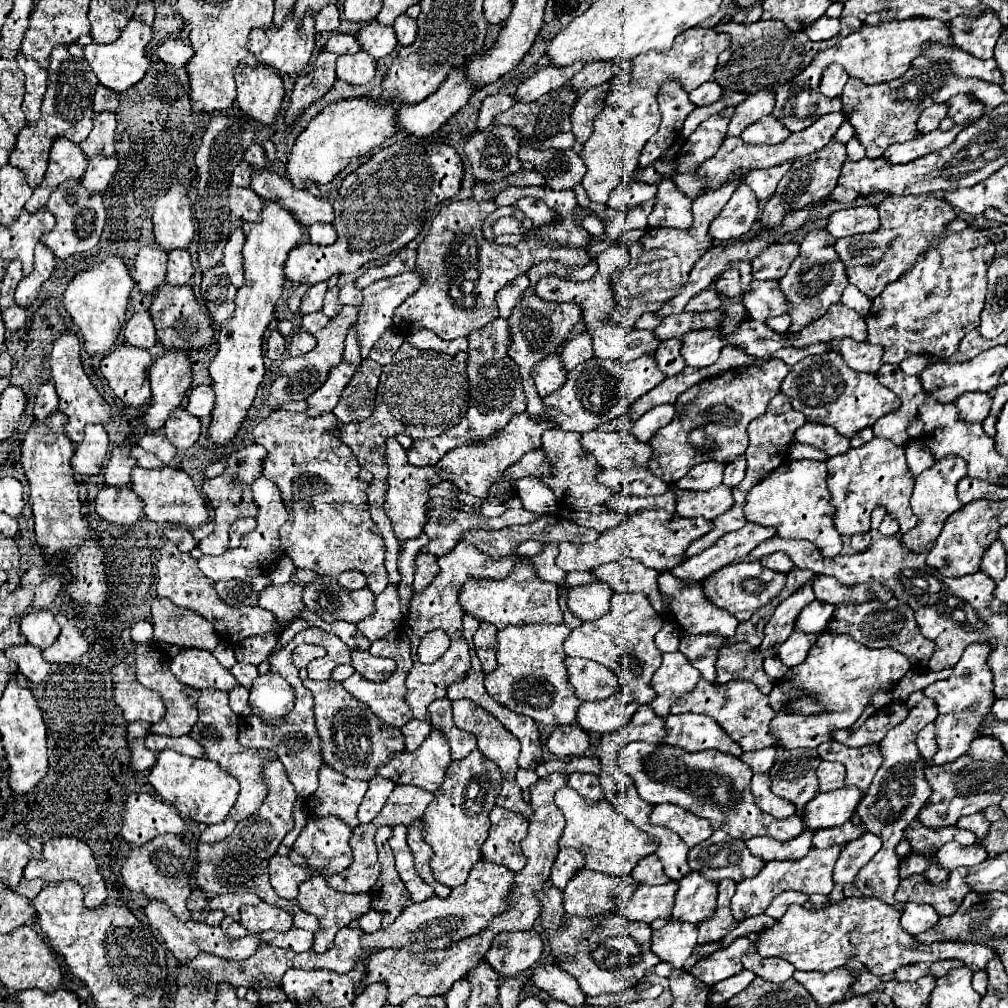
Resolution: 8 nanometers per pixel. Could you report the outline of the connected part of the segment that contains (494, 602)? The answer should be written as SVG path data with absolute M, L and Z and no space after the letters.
M519 562L513 574L505 580L485 580L485 578L469 578L459 590L459 604L461 608L475 616L479 622L495 624L499 630L505 626L525 626L525 624L561 624L563 612L557 604L559 588L551 582L541 582L535 576L533 566L529 562Z

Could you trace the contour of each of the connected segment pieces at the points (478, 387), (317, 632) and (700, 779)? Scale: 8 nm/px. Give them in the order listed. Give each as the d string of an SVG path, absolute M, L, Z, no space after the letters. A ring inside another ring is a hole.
M497 318L497 322L489 322L489 326L475 330L469 334L467 348L467 378L469 378L469 408L457 426L441 432L431 440L415 440L407 450L407 460L413 466L433 466L437 464L449 450L459 448L463 444L481 444L487 438L495 438L501 434L505 424L519 412L525 410L525 392L521 384L521 374L517 364L509 358L509 324L505 318Z
M309 627L299 632L288 645L269 657L270 670L279 673L295 688L297 704L294 705L293 712L289 712L285 718L281 718L277 722L257 720L253 714L239 720L239 744L245 746L245 748L273 750L277 754L277 758L283 762L287 776L293 782L293 786L295 786L295 790L301 798L307 798L309 794L313 794L317 790L317 772L323 766L323 758L321 758L321 738L319 738L315 726L314 699L311 692L303 686L303 682L299 678L299 670L292 664L291 654L297 646L304 643L321 646L319 638L331 638L331 650L337 650L339 656L347 656L347 660L349 660L350 649L334 634L315 627Z
M629 742L617 756L617 764L633 776L639 796L649 804L675 804L711 822L713 830L723 830L731 838L749 840L755 836L771 836L775 840L791 840L803 832L803 822L799 816L789 816L785 820L769 818L761 814L753 802L753 794L747 788L753 776L751 768L731 754L719 750L685 752L669 744L649 744L649 742Z

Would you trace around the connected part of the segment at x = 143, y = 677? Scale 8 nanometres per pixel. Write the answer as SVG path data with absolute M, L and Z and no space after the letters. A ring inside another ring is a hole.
M135 642L135 654L137 654L137 682L143 684L145 688L157 690L165 702L165 716L153 724L149 730L153 734L163 734L163 736L183 736L189 734L193 724L197 722L197 708L195 702L199 698L199 690L193 690L185 684L181 684L173 674L169 672L169 656L155 644L145 644L145 642Z

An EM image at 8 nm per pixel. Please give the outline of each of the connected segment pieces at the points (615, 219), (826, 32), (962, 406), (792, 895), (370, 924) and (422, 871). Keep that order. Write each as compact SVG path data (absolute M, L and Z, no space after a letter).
M655 198L643 203L643 206L627 208L626 210L613 210L607 208L603 216L599 216L605 224L607 240L617 240L621 234L625 234L632 229L647 228L649 210L653 209Z
M821 16L817 22L809 24L805 28L805 32L807 32L807 36L811 40L829 40L829 38L833 38L833 36L839 34L839 22L841 22L839 18Z
M973 392L973 394L961 394L955 400L959 420L973 424L973 422L983 422L991 410L991 396L983 392Z
M795 890L781 892L781 894L771 902L771 906L767 908L765 914L769 914L769 916L775 918L775 920L779 920L791 904L807 904L807 902L809 902L809 896L803 894L803 892L795 892Z
M370 909L369 912L359 918L359 927L363 932L373 933L381 928L382 916L375 910Z
M419 820L419 822L415 822L415 824L409 828L409 848L411 848L411 854L413 854L413 858L415 858L415 870L417 870L417 874L435 890L435 894L437 894L439 898L445 898L445 896L451 894L451 890L449 890L447 886L439 884L439 882L435 880L435 876L433 876L433 870L431 870L431 866L429 866L429 860L431 860L431 856L433 856L433 850L425 844L423 834L421 834L421 826L423 826L423 822Z

